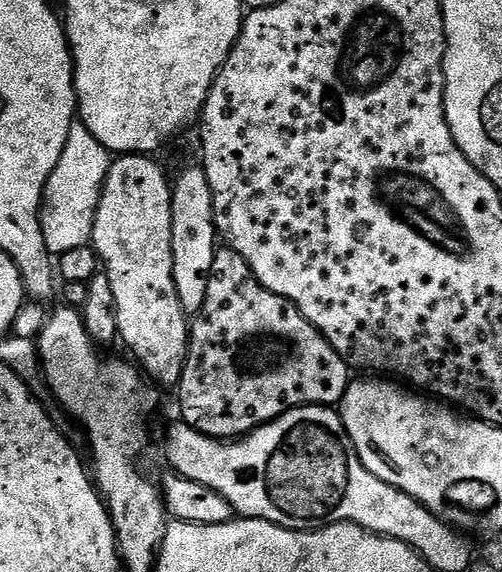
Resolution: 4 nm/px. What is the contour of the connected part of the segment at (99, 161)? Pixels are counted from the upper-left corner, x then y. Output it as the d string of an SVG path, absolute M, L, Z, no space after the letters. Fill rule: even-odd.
M73 123L62 159L50 175L44 189L44 203L40 211L40 224L44 226L44 238L49 254L59 255L74 251L74 247L89 244L96 218L96 208L100 202L100 192L104 189L104 180L113 163L110 150L83 123Z

